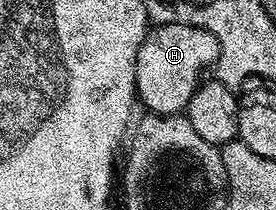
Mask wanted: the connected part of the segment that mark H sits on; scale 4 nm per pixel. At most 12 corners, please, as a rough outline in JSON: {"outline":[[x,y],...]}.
{"outline":[[150,28],[135,64],[138,100],[156,116],[186,110],[220,55],[212,32]]}

